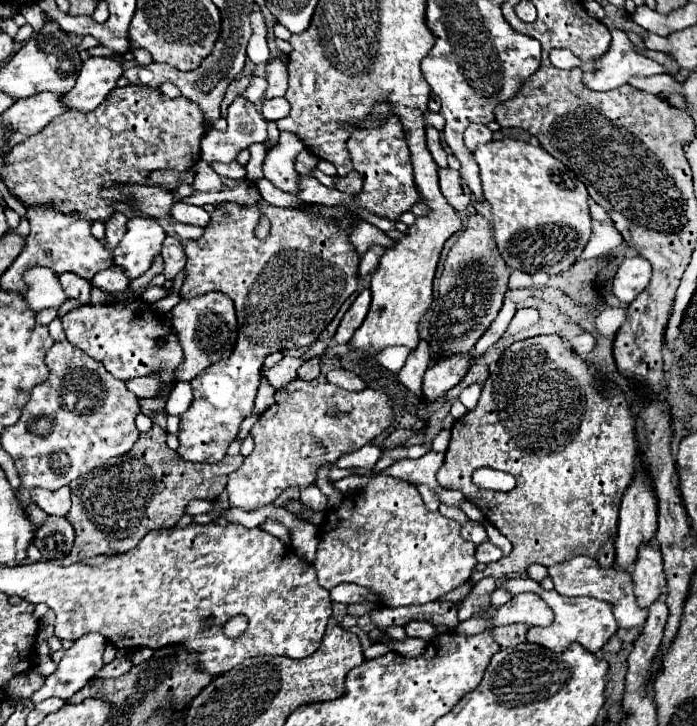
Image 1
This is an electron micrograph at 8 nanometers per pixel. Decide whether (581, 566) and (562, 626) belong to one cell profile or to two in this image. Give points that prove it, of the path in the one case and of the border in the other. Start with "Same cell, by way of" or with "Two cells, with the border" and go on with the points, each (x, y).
Two cells, with the border (554, 590), (557, 591), (559, 595), (565, 597), (571, 598), (587, 596), (610, 603), (613, 606), (613, 615), (617, 620), (617, 625), (620, 628)

